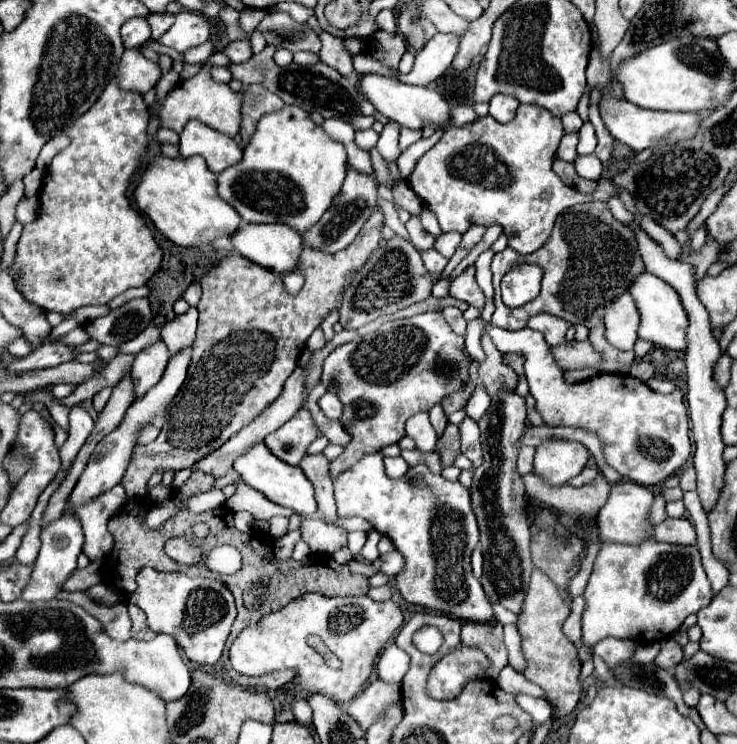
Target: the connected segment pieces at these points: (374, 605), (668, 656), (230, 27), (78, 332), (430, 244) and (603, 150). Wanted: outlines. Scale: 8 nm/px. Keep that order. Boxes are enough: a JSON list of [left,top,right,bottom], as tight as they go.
[[230,594,404,702],[654,638,684,670],[220,6,246,40],[60,326,90,346],[406,218,436,252],[590,90,614,161]]

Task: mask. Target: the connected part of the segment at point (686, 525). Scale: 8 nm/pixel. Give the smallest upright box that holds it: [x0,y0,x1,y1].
[652,518,696,544]

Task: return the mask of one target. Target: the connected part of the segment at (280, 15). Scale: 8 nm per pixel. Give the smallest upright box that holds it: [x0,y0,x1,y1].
[258,12,320,54]

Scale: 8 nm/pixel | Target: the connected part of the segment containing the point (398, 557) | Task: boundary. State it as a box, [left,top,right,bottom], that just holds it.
[382,552,404,576]

